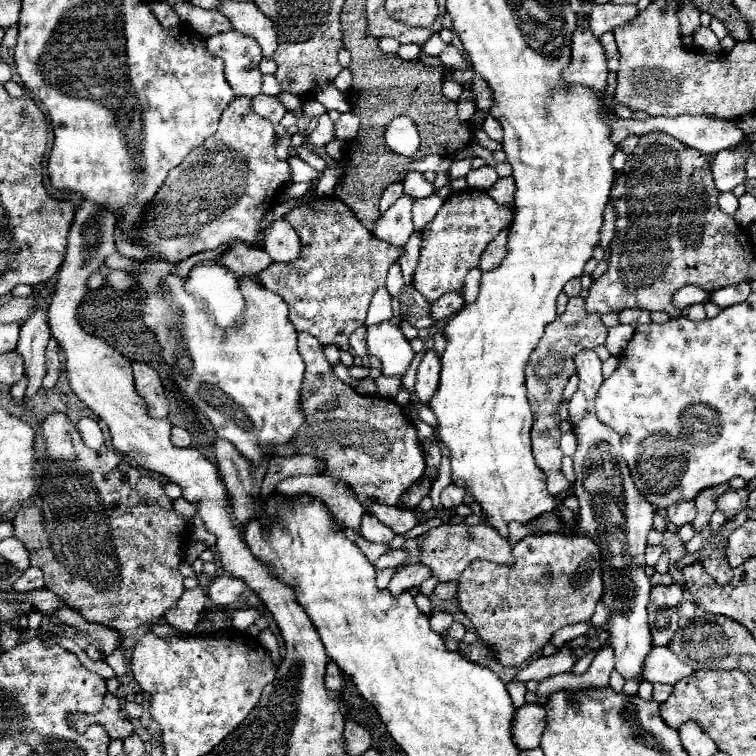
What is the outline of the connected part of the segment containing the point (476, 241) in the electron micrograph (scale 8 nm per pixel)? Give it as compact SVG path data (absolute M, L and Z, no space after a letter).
M469 188L453 192L421 232L421 256L413 276L415 290L421 292L427 302L435 302L447 292L459 292L463 288L465 274L479 264L479 256L485 246L507 228L511 218L513 212L505 206L499 206L483 190Z

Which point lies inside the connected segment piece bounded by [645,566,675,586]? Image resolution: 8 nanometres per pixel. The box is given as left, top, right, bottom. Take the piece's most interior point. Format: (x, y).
(655, 578)

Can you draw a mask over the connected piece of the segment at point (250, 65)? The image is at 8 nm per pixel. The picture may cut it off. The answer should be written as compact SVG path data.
M231 30L219 36L209 36L207 50L211 52L211 56L223 60L225 78L237 92L237 96L255 98L257 94L261 94L261 52L255 40Z

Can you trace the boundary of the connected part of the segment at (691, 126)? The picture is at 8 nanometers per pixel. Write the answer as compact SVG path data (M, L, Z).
M603 110L609 124L611 124L611 130L613 130L613 140L615 144L621 144L627 136L635 134L635 136L641 136L641 134L647 134L651 130L663 130L671 136L675 136L677 140L685 142L687 146L693 146L695 150L701 150L705 154L715 154L719 150L725 150L725 148L731 148L733 144L741 142L743 134L739 132L739 128L735 128L735 124L731 120L719 120L719 118L709 118L709 116L675 116L675 118L667 118L667 116L657 116L657 118L647 118L647 120L617 120L613 118L607 110Z

